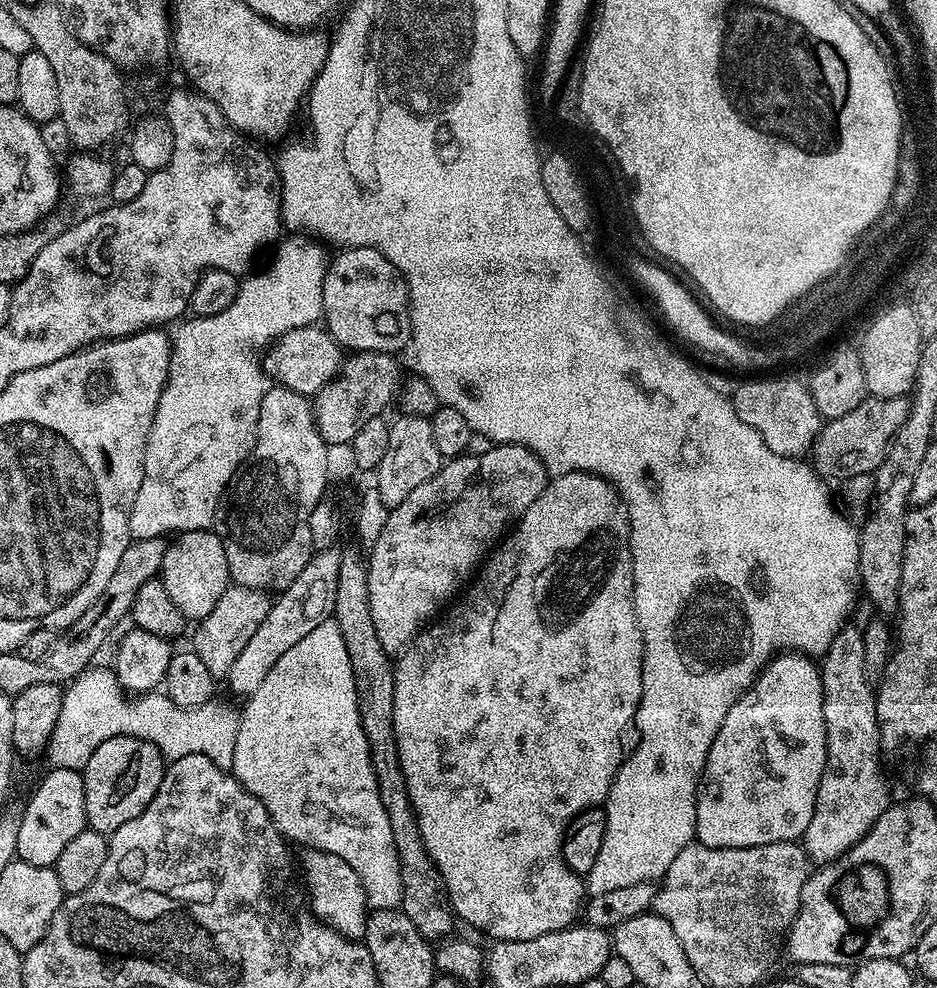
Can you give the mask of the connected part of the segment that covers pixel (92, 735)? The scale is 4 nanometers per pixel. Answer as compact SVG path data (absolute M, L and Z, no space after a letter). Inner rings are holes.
M89 666L67 685L64 694L64 705L60 722L56 725L56 735L50 745L51 751L56 751L55 767L62 770L80 772L90 762L90 754L106 742L106 738L119 736L137 736L154 746L163 754L165 761L171 762L178 758L186 758L186 754L202 754L214 762L214 766L225 770L231 769L234 762L234 742L238 738L240 717L237 709L227 708L224 704L209 702L197 708L179 708L166 694L153 690L147 694L137 695L136 700L127 700L125 689L120 687L116 673L111 667L96 668Z

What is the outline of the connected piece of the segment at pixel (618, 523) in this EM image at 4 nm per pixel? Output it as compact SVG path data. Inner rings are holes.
M592 472L562 474L549 479L542 494L530 502L499 547L483 561L463 595L439 619L417 634L395 661L394 734L406 786L410 790L410 802L414 806L426 850L430 850L430 858L434 858L442 874L453 913L459 919L461 916L470 927L492 936L493 941L538 938L569 927L575 921L572 919L581 915L586 900L586 884L579 874L566 866L562 858L562 842L564 832L575 816L587 808L599 808L607 800L610 786L624 763L624 731L633 727L642 698L644 643L636 621L633 590L628 512L616 489Z

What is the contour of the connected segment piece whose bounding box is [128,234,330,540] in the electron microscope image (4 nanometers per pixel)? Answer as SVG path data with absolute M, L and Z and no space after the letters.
M299 234L287 238L275 245L276 253L268 268L253 271L240 280L234 302L226 310L213 316L192 316L175 325L166 386L158 398L144 451L142 486L138 486L138 498L134 498L134 506L128 511L128 535L132 540L167 537L168 532L208 530L215 525L220 496L256 441L262 398L270 387L256 348L263 349L292 328L316 324L323 317L322 286L329 257L324 257L320 249L323 247L315 239Z

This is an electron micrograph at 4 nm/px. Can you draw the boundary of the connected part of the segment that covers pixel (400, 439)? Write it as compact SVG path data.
M404 414L390 424L390 443L386 455L374 473L374 485L378 488L382 502L391 510L411 494L422 482L430 482L442 467L438 446L434 446L434 433L430 431L430 419L419 414Z

